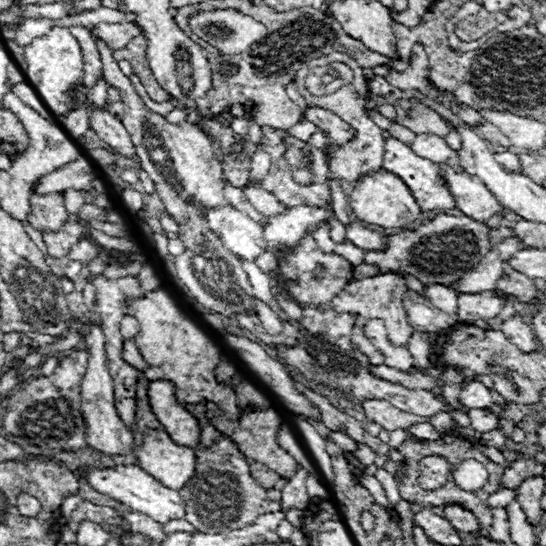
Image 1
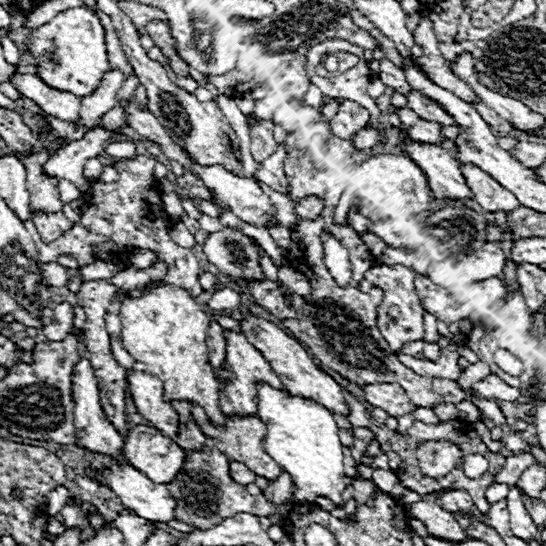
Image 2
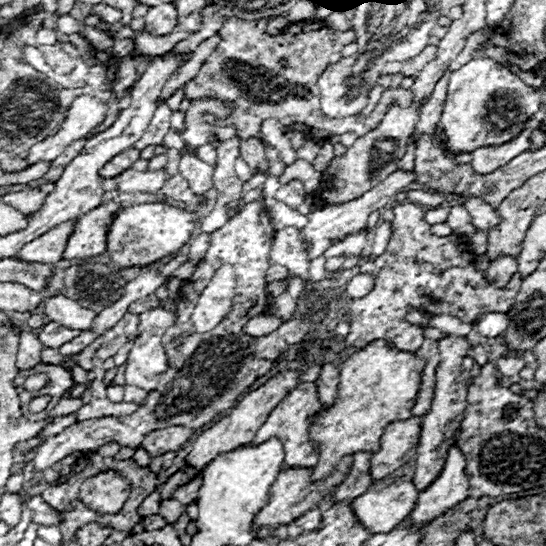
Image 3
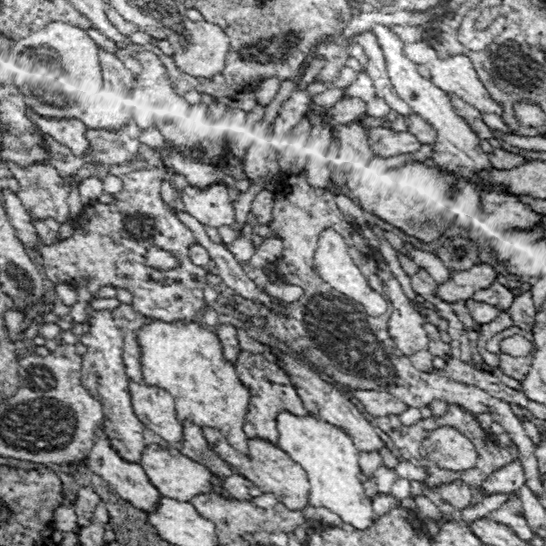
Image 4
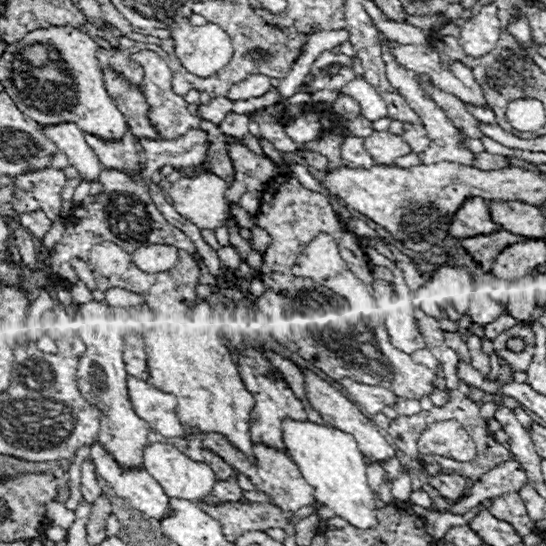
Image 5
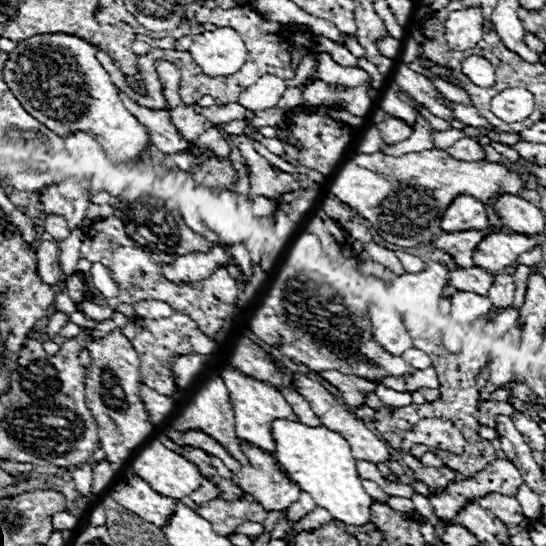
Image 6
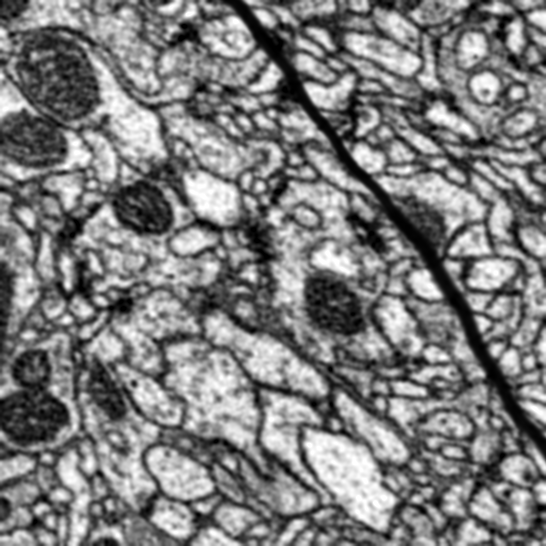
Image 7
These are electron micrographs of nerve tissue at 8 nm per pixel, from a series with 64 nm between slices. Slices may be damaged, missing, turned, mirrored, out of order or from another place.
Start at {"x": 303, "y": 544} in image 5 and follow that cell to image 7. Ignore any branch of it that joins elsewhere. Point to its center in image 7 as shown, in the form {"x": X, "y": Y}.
{"x": 285, "y": 415}

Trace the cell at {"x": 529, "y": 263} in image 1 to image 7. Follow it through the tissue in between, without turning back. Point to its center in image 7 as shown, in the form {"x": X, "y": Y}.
{"x": 484, "y": 275}

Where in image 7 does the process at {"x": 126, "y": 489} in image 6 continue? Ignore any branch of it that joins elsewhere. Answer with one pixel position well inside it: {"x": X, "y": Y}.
{"x": 177, "y": 520}

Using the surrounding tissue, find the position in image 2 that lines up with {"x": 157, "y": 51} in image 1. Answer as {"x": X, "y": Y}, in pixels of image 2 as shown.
{"x": 178, "y": 31}

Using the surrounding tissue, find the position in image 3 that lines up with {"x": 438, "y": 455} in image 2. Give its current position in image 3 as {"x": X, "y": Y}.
{"x": 105, "y": 496}

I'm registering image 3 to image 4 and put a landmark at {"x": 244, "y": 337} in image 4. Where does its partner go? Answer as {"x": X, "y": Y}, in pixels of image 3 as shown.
{"x": 309, "y": 371}

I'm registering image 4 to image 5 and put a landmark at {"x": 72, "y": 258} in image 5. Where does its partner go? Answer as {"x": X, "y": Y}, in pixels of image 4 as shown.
{"x": 82, "y": 260}

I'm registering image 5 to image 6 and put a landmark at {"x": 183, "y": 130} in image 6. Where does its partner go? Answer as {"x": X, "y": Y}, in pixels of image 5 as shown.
{"x": 171, "y": 125}

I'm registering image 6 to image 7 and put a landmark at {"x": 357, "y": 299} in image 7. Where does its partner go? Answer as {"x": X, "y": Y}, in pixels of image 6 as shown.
{"x": 339, "y": 301}

